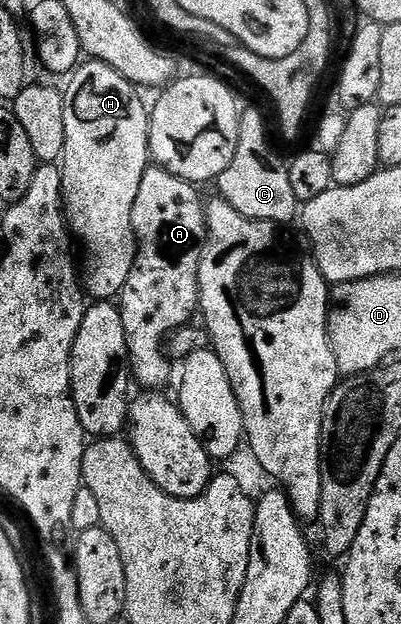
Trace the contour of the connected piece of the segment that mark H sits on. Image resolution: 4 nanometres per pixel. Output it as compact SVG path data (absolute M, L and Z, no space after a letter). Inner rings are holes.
M86 59L73 69L68 80L69 85L63 88L63 119L67 125L67 142L65 153L59 161L65 218L80 247L81 244L85 247L83 287L86 293L94 301L113 302L120 297L123 286L127 286L127 278L131 278L137 257L137 239L133 233L131 210L139 195L139 182L143 182L143 174L151 167L149 114L144 110L141 100L143 96L138 86L101 60Z

